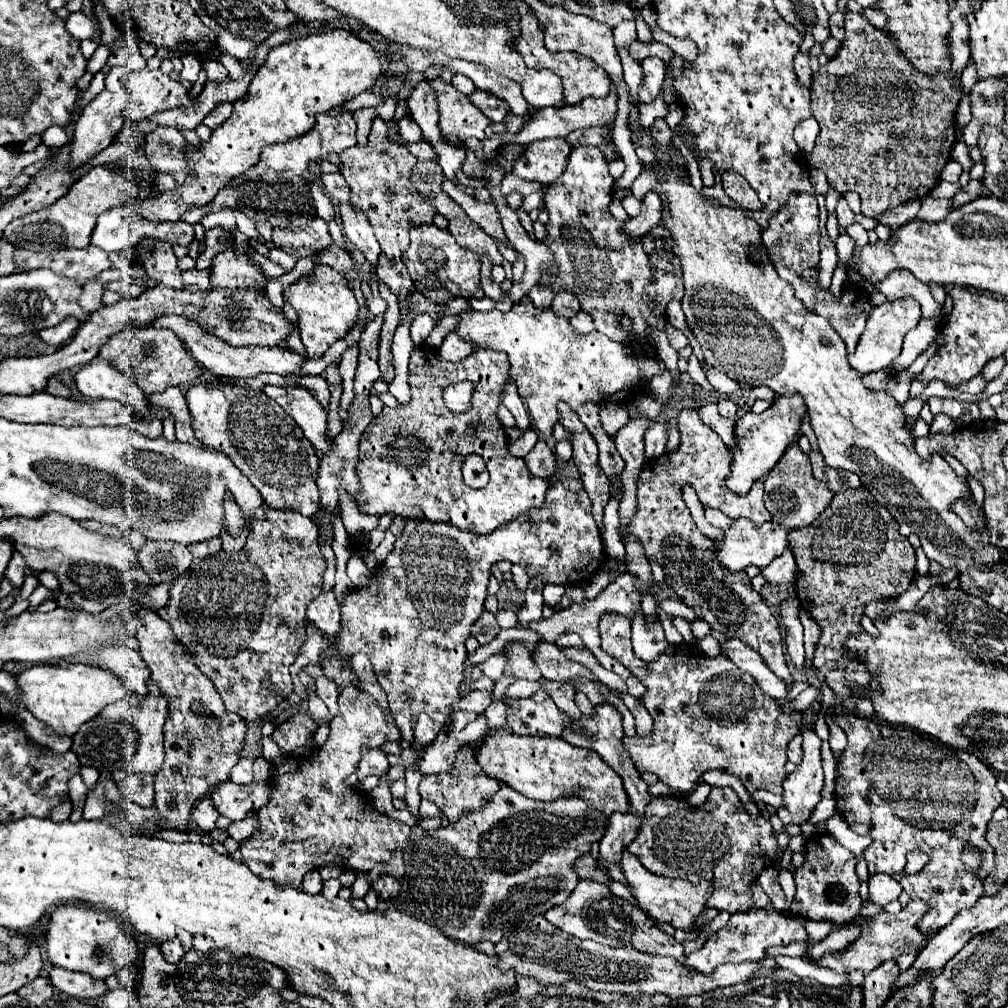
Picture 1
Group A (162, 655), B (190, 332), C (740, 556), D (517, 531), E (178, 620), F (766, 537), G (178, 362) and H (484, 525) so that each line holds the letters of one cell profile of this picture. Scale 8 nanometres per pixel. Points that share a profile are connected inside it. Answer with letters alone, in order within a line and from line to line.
A
B
C F
D
E
G
H

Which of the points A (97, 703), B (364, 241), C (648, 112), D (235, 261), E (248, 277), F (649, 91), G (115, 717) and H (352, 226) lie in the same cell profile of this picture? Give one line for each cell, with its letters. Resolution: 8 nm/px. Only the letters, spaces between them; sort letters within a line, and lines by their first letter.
A
B H
C
D E
F
G

